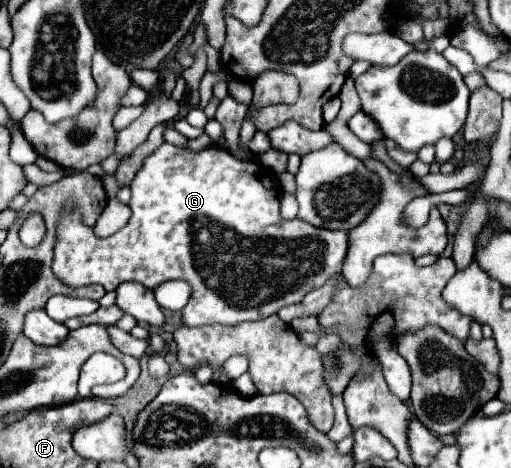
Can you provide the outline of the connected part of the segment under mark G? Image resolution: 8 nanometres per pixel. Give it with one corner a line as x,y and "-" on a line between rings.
162,144
144,160
144,166
130,188
132,218
110,238
96,238
76,210
64,208
58,222
52,264
54,274
64,284
100,284
110,292
116,290
118,284
134,280
154,290
166,280
180,278
192,286
190,300
182,310
182,322
186,326
236,326
248,320
264,320
284,306
298,304
310,290
322,286
342,270
342,260
348,250
346,232
316,228
302,220
284,220
280,216
274,174
258,162
236,160
226,148
208,146
200,152
192,152

